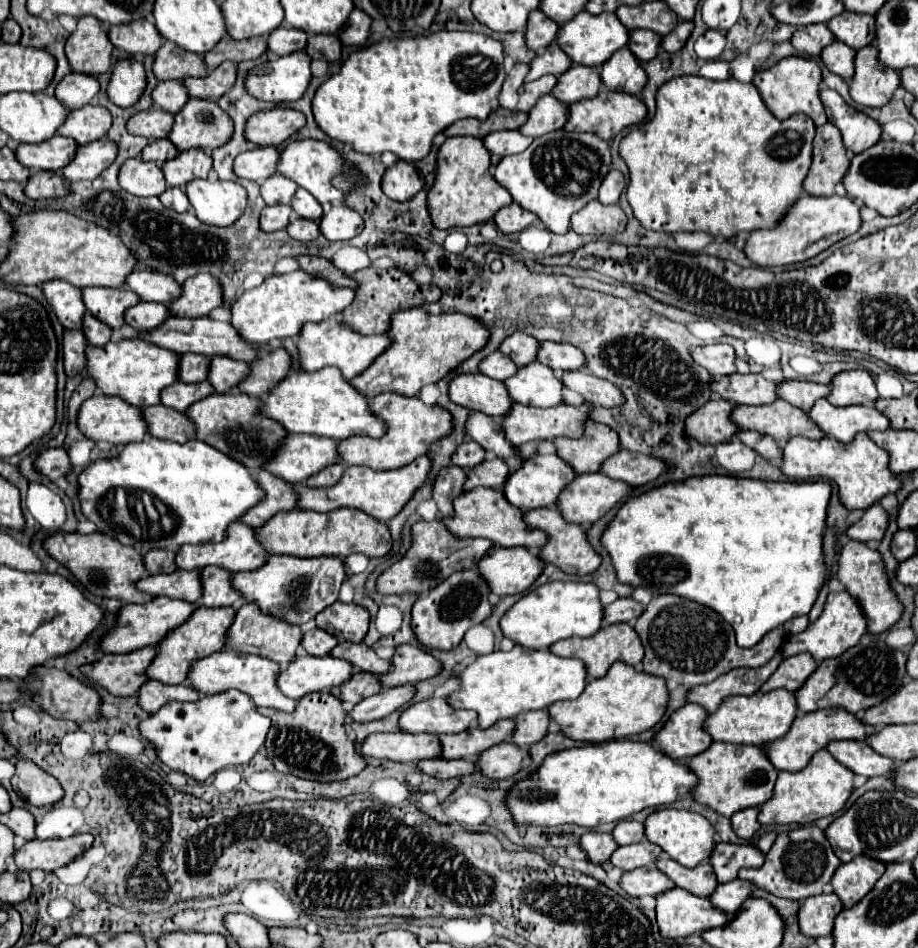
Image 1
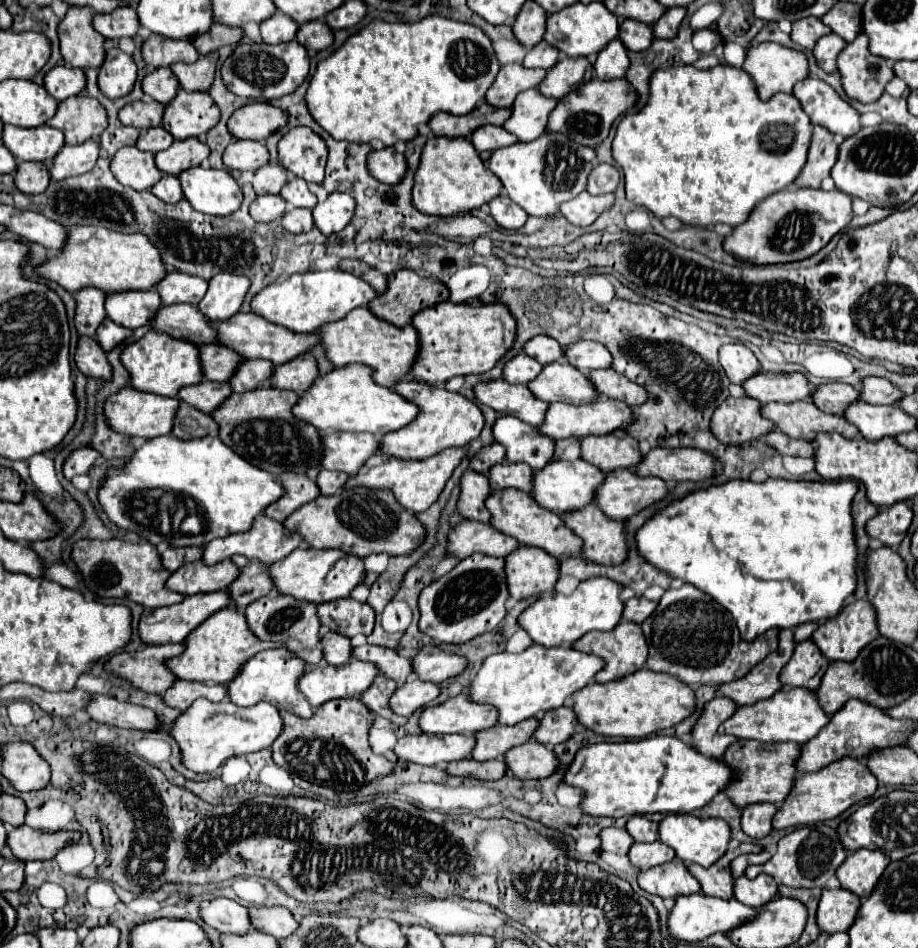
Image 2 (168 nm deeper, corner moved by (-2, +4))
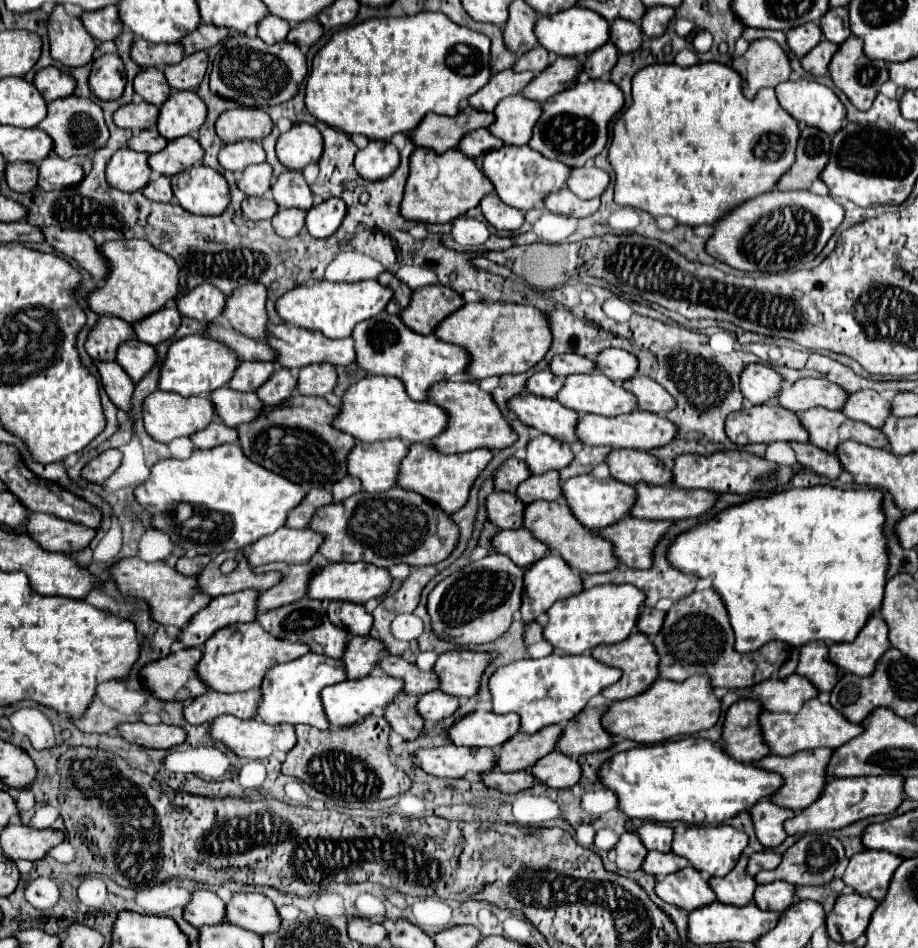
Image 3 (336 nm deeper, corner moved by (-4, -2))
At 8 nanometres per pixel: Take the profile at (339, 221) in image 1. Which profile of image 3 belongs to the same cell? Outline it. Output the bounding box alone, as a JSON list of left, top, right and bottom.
[305,198,347,238]

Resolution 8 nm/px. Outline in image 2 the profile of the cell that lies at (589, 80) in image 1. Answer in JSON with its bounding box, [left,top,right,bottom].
[537,56,593,98]

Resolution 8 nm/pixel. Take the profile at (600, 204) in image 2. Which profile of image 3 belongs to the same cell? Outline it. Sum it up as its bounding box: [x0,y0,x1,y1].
[545,188,601,218]

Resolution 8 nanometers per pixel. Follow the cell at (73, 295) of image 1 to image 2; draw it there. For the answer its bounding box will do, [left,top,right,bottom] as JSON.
[75,288,107,338]

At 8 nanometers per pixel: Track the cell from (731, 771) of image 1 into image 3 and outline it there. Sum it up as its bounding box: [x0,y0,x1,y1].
[755,748,831,810]

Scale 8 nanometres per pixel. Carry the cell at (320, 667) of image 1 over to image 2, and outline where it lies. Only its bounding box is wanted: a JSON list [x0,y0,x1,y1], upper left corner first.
[299,658,379,708]

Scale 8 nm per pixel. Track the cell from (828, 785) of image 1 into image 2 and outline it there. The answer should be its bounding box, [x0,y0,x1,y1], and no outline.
[773,758,879,828]

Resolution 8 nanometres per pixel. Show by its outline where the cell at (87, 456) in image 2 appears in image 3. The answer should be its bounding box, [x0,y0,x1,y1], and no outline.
[81,450,121,484]

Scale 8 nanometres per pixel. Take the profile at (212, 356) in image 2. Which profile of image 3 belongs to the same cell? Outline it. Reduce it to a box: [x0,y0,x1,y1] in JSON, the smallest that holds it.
[229,362,275,392]

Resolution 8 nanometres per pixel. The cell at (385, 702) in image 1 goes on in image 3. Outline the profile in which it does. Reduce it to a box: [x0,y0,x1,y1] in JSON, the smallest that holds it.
[417,690,459,724]

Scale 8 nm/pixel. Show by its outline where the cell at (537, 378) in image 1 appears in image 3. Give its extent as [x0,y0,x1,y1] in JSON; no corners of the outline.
[557,372,637,416]

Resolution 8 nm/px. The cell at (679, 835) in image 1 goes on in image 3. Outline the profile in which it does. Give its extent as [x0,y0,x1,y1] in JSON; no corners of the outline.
[673,826,747,876]

